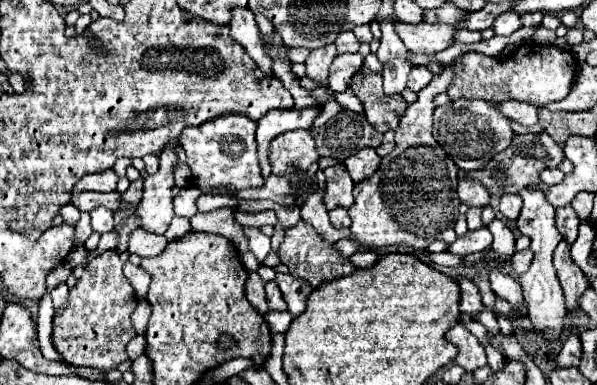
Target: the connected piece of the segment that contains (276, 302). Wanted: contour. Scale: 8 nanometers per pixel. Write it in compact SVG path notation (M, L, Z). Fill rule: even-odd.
M276 281L266 283L266 299L268 299L268 309L284 311L284 299L280 297L280 289L278 289Z

